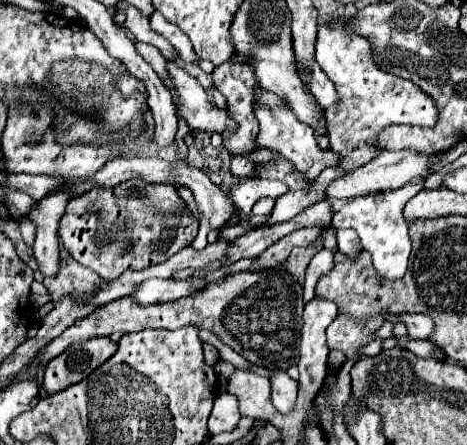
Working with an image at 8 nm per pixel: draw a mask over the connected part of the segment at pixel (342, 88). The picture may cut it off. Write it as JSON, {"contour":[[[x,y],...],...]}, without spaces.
{"contour":[[[347,21],[321,25],[317,31],[315,49],[319,67],[327,73],[339,93],[337,105],[329,107],[325,113],[327,125],[331,125],[331,151],[339,157],[339,167],[343,173],[349,175],[381,153],[381,149],[375,149],[375,137],[383,127],[393,123],[431,127],[437,121],[437,113],[431,97],[411,85],[411,81],[383,73],[375,61],[371,61],[369,41],[355,37],[345,25]]]}

